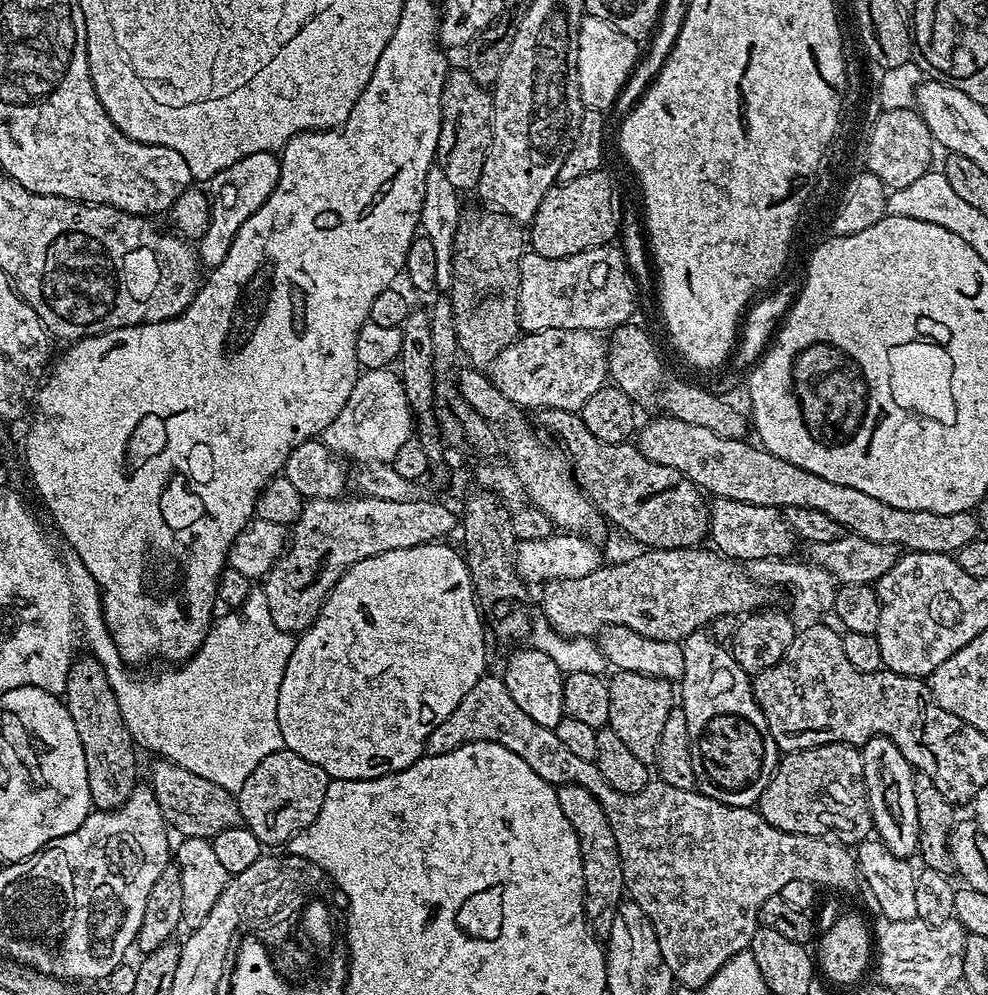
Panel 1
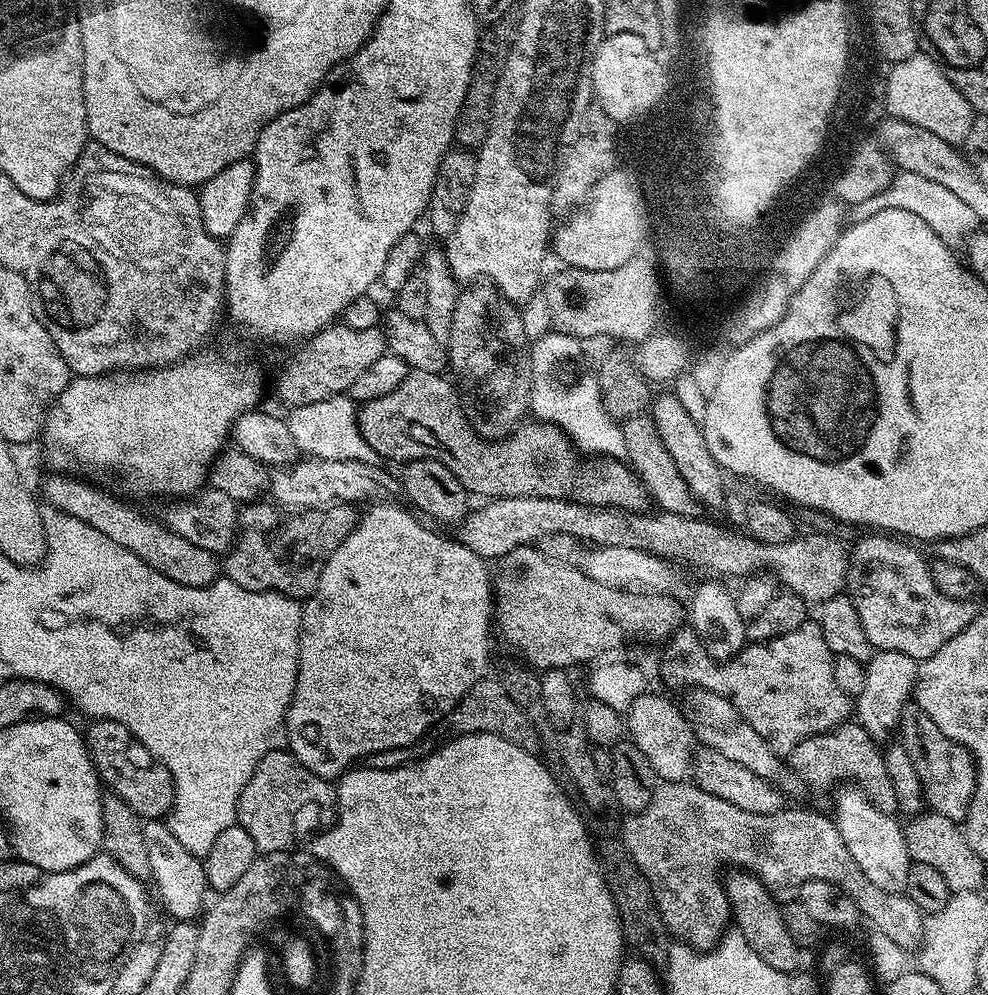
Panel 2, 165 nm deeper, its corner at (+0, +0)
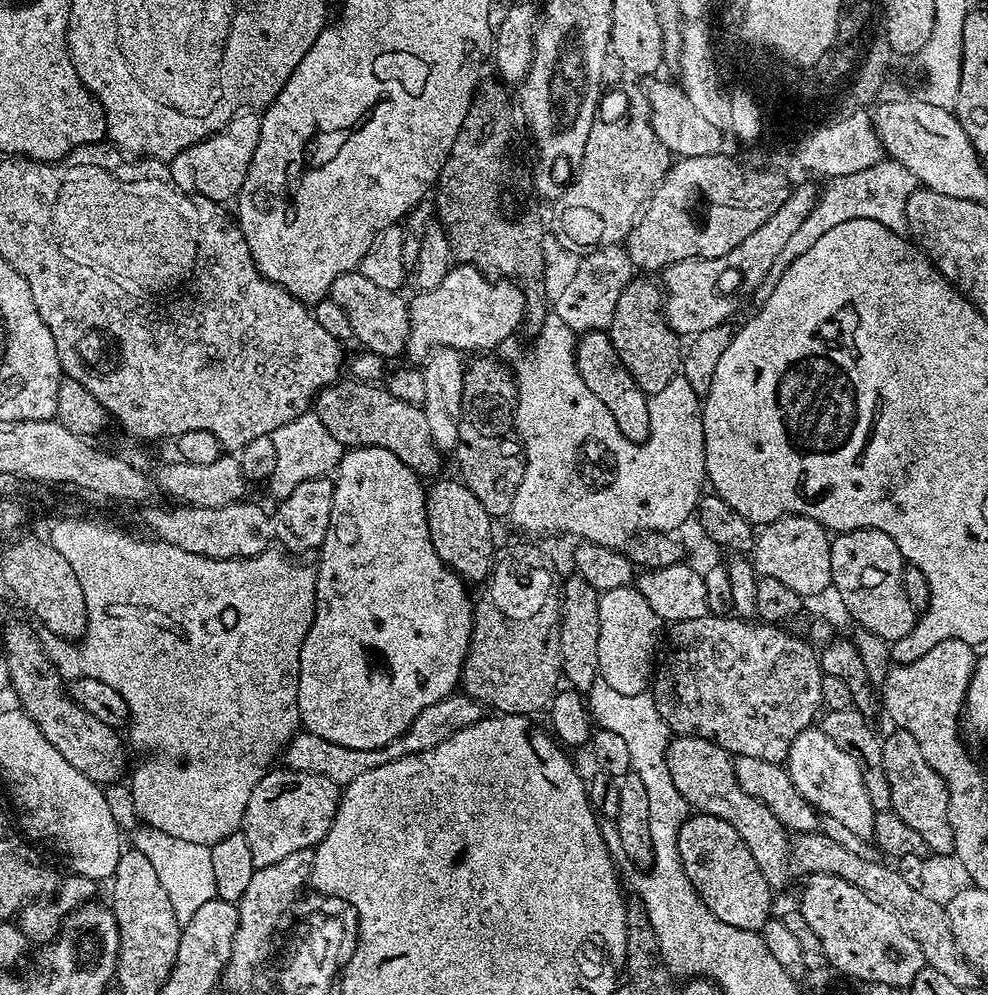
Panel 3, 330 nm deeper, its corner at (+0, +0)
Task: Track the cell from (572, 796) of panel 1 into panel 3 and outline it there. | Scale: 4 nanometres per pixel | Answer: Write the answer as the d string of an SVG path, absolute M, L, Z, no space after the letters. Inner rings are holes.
M575 574L569 575L568 581L563 581L560 590L560 619L558 631L554 637L558 645L560 670L565 681L568 680L573 689L581 694L588 694L591 688L597 686L599 677L598 638L599 638L599 600L601 593L597 592L590 582Z

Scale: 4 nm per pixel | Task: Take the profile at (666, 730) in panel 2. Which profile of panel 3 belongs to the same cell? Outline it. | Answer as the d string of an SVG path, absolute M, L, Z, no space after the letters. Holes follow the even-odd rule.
M676 736L669 739L666 750L666 766L670 766L670 778L674 778L674 786L678 794L686 798L689 809L706 816L717 816L722 822L730 822L734 830L738 830L738 838L746 842L746 846L754 854L758 868L772 889L780 890L788 884L788 868L790 872L790 833L788 829L770 814L770 806L766 806L758 798L750 798L742 786L738 786L738 778L734 774L733 757L722 750L714 742L697 736Z

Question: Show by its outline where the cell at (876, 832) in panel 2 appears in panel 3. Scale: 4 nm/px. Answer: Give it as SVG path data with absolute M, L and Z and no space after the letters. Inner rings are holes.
M818 726L802 730L788 751L786 767L798 794L818 812L838 818L853 834L866 841L873 839L877 815L874 798L864 785L864 775L855 758L834 742Z

